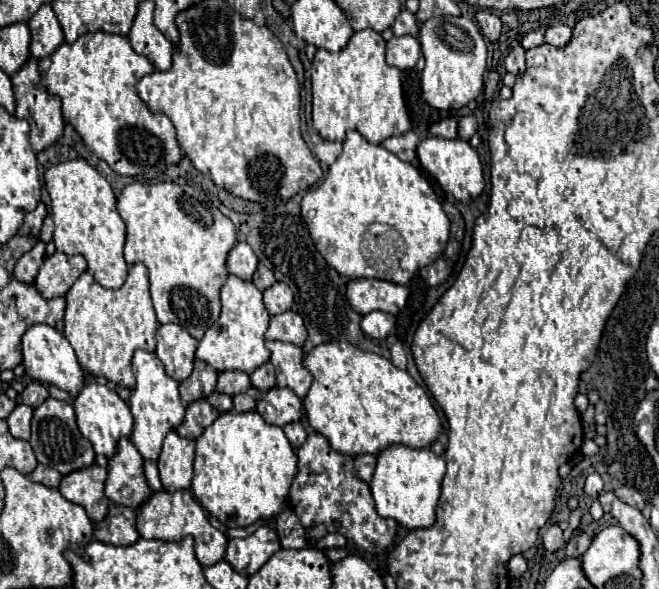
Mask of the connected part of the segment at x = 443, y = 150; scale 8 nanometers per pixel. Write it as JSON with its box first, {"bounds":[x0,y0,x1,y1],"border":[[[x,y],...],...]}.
{"bounds":[416,137,484,203],"border":[[[424,137],[416,149],[420,165],[442,185],[446,193],[450,193],[460,203],[470,203],[484,189],[484,173],[478,153],[472,149],[468,141],[462,139],[440,139],[440,137]]]}

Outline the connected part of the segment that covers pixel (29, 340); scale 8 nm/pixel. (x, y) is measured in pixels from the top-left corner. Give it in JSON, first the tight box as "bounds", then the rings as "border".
{"bounds":[22,325,84,395],"border":[[[32,325],[26,329],[24,337],[22,337],[22,363],[26,373],[46,385],[58,385],[64,391],[70,391],[72,395],[76,395],[76,391],[80,391],[80,387],[84,387],[84,371],[74,355],[72,345],[66,341],[66,337],[50,327],[50,325]]]}

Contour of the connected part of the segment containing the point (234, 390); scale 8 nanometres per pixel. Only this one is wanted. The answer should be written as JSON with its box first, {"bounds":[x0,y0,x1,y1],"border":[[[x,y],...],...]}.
{"bounds":[216,371,250,395],"border":[[[222,371],[218,373],[218,385],[216,391],[226,395],[238,395],[240,391],[246,391],[250,387],[250,377],[244,371]]]}

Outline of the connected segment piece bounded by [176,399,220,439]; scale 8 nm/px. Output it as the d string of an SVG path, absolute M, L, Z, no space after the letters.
M198 399L186 407L186 417L176 433L188 439L196 439L196 435L200 435L200 431L204 431L204 427L216 419L216 415L220 415L216 407L212 407L206 399Z

